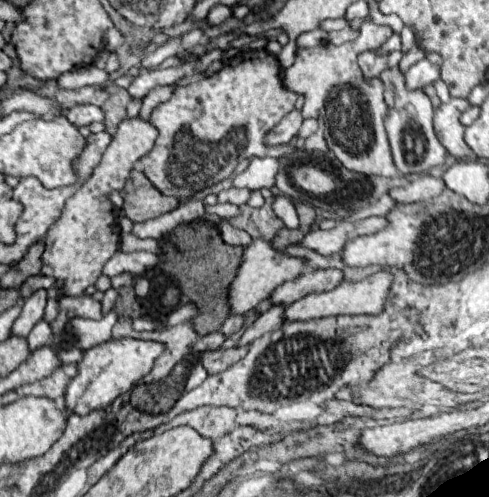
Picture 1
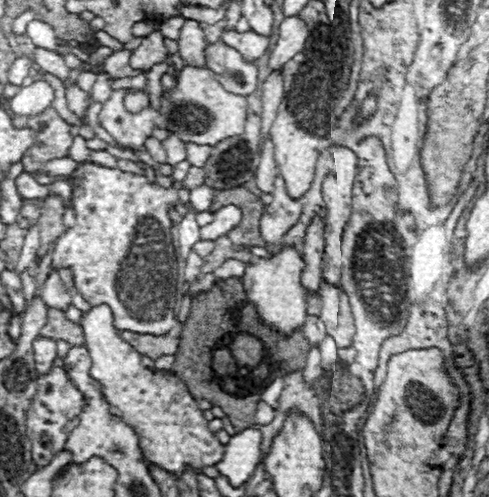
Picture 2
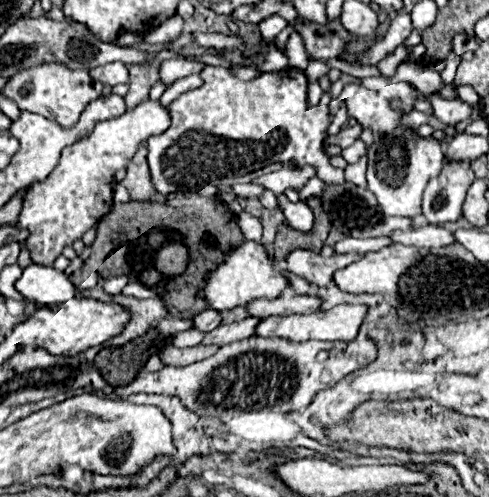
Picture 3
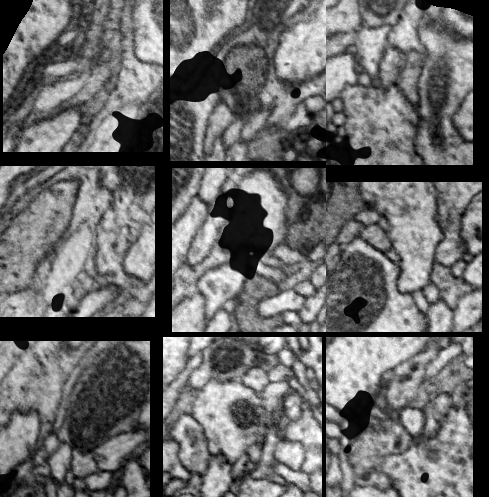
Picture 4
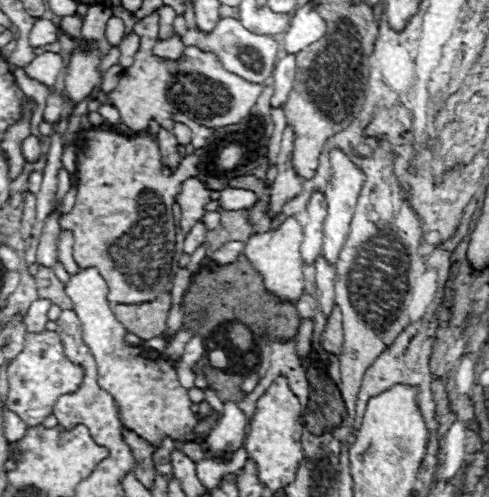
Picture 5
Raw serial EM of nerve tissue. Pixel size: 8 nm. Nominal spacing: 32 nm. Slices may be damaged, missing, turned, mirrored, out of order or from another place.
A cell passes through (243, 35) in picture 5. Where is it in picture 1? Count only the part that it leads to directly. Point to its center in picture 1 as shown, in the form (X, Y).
(416, 146)

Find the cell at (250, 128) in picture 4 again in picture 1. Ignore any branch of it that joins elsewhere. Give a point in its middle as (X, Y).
(214, 340)

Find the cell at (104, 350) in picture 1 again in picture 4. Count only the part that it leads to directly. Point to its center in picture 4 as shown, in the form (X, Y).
(306, 46)

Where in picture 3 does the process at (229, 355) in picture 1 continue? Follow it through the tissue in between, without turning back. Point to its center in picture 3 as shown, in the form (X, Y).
(182, 357)

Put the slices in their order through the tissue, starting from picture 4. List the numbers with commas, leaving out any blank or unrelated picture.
4, 2, 3, 5, 1

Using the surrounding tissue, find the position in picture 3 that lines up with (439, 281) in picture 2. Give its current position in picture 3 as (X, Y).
(243, 442)

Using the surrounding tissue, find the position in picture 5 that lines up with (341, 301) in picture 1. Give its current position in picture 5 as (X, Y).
(341, 200)

